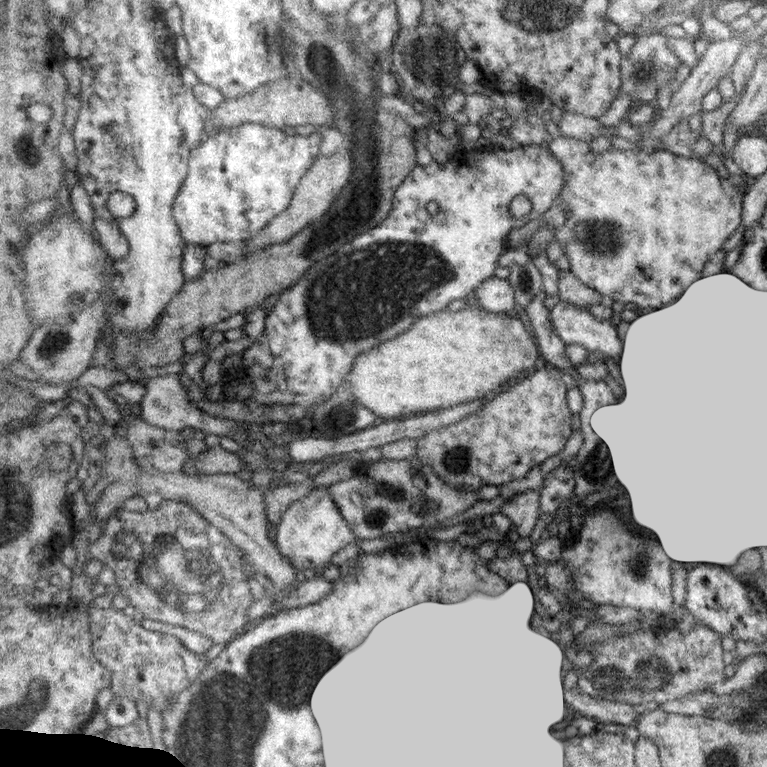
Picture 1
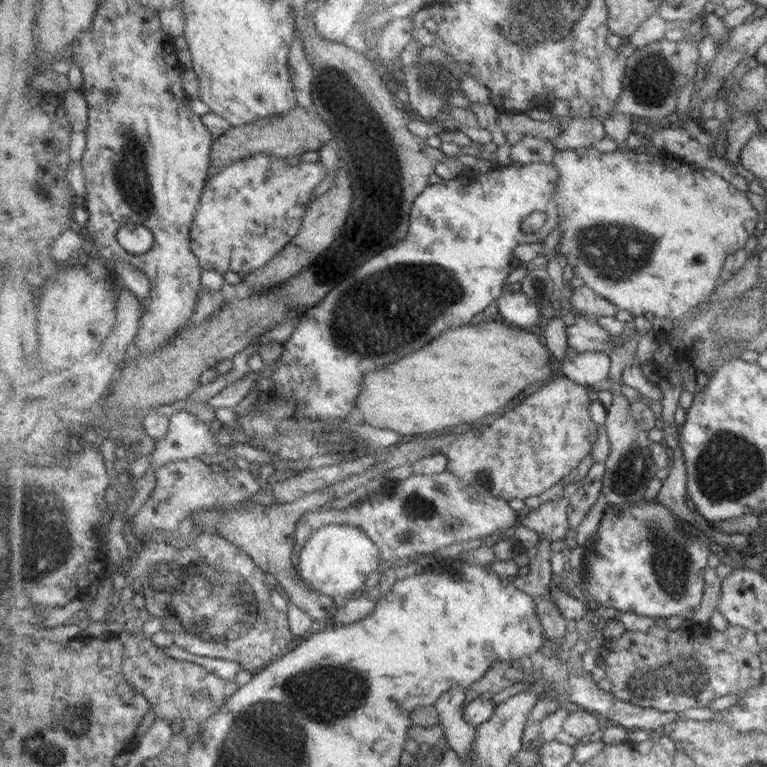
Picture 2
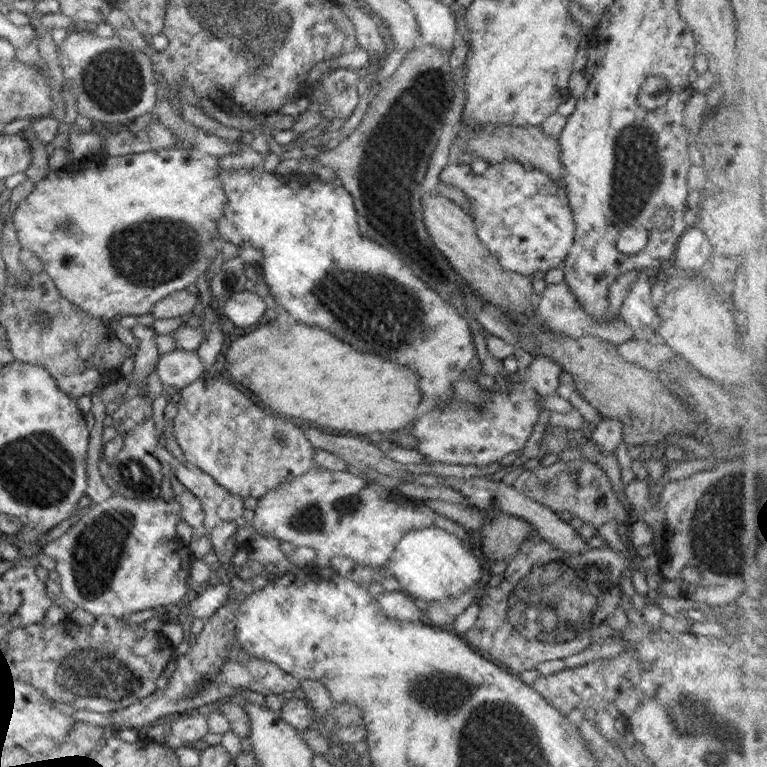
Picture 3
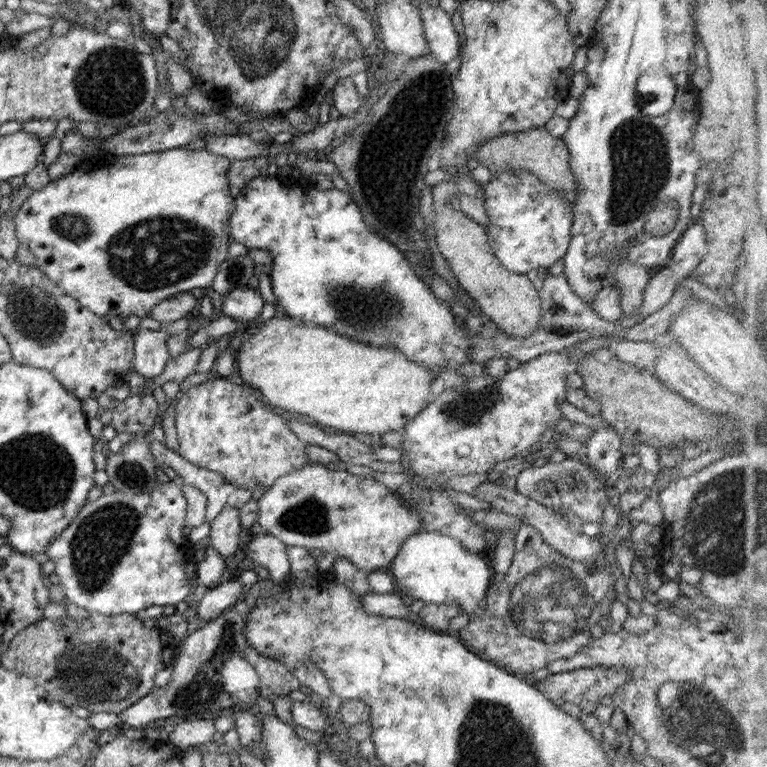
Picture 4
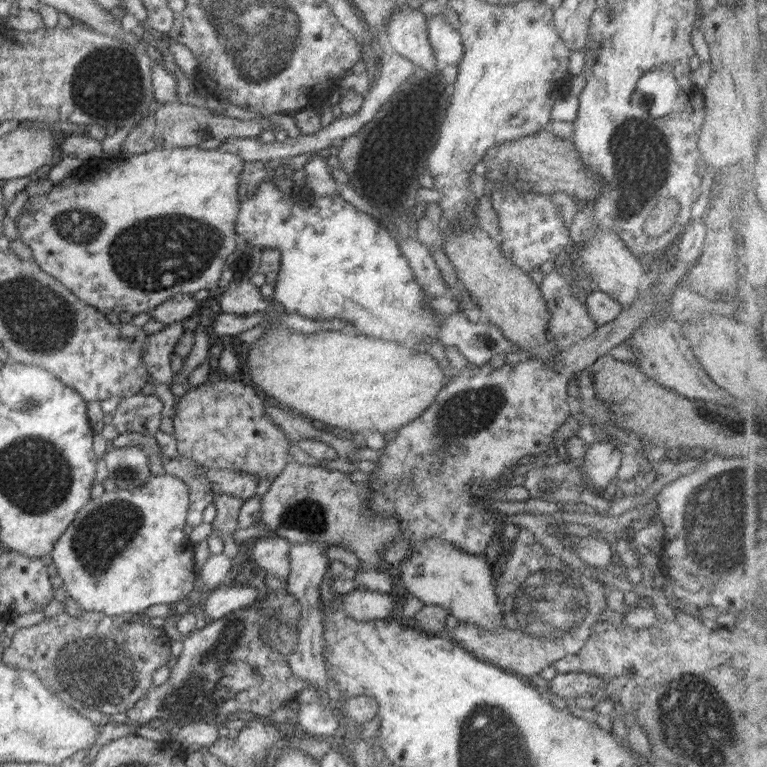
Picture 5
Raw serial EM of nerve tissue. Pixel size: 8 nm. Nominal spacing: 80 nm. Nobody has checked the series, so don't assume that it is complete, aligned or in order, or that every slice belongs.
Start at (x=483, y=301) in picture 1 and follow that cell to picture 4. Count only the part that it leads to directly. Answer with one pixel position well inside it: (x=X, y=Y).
(x=245, y=304)

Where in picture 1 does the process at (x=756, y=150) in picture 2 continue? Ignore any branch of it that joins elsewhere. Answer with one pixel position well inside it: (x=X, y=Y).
(x=753, y=155)

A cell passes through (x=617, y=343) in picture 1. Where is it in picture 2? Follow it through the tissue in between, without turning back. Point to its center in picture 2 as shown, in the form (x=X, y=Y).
(x=585, y=336)

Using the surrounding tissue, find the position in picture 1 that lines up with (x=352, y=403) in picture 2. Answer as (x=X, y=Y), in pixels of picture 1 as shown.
(x=330, y=381)

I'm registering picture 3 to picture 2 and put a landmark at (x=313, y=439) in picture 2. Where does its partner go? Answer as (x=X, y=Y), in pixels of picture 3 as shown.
(x=453, y=439)

